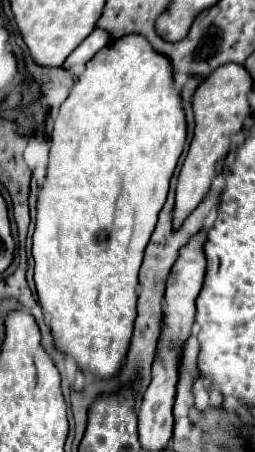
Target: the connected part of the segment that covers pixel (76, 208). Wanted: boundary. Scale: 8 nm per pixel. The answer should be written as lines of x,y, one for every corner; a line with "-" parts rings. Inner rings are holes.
125,35
123,39
113,41
111,45
103,47
103,51
99,51
85,67
83,75
77,79
77,83
71,89
71,95
67,97
67,101
61,105
59,115
55,119
55,127
53,127
53,141
51,141
51,151
49,151
49,163
47,163
47,173
45,179
39,187
39,199
37,199
37,227
33,233
33,259
35,259
35,287
37,287
37,295
39,295
39,303
45,311
51,313
51,331
57,339
57,347
63,349
65,353
69,353
77,365
83,371
89,371
93,375
99,375
103,379
113,377
129,349
129,341
131,341
131,333
133,333
133,321
137,317
135,311
135,303
137,303
137,295
135,295
135,287
137,287
137,273
143,261
143,251
149,243
149,237
155,229
157,223
157,213
161,211
165,199
167,199
167,191
169,191
169,179
177,167
177,161
183,153
183,145
187,139
187,123
185,123
185,115
181,109
181,97
179,91
173,89
173,71
171,65
167,63
167,57
151,51
151,45
141,39
139,35
-
99,235
105,235
105,239
99,239

